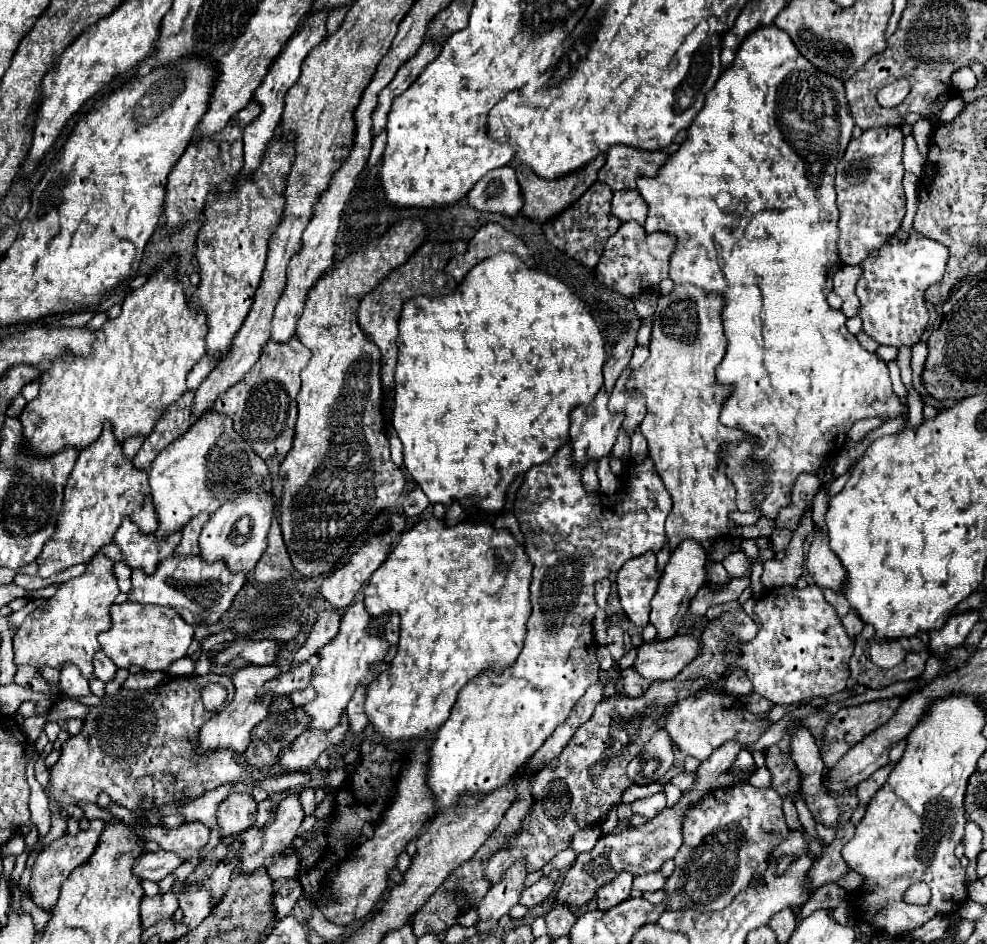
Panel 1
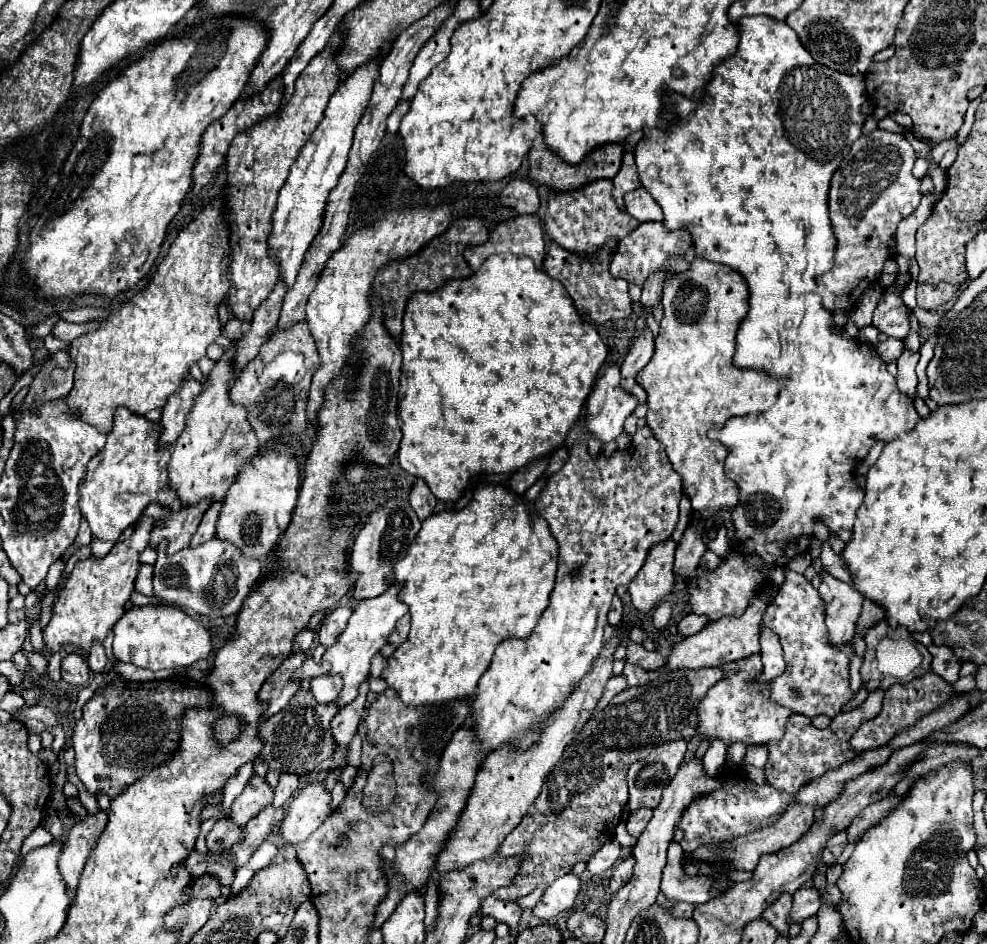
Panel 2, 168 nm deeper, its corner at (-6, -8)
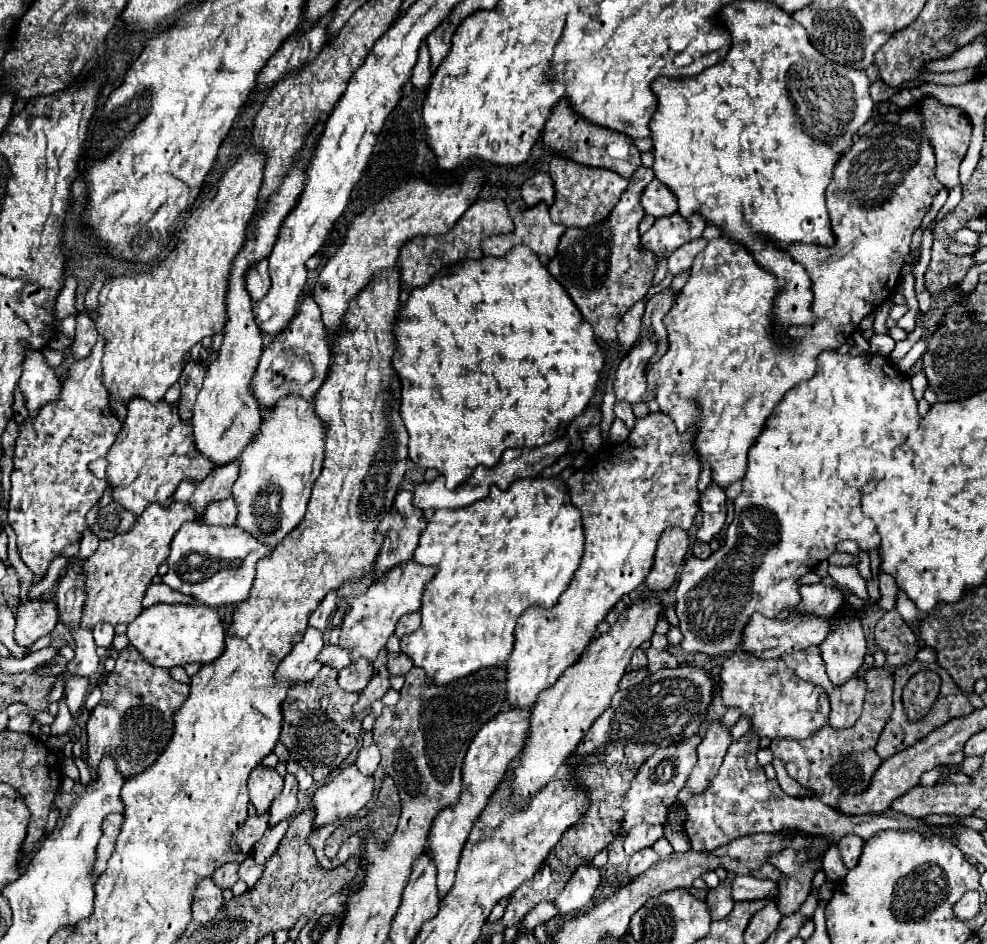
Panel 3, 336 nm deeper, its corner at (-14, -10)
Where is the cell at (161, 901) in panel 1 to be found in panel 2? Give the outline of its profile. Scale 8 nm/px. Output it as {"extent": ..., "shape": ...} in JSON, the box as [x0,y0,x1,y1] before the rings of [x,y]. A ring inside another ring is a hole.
{"extent":[186,877,220,899],"shape":[[[200,877],[192,883],[190,889],[186,889],[186,895],[194,895],[194,897],[212,897],[218,899],[220,897],[220,885],[216,879],[212,877]]]}

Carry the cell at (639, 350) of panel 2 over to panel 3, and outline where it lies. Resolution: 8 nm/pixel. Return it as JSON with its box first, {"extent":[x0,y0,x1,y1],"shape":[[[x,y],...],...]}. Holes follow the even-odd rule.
{"extent":[642,287,676,363],"shape":[[[666,287],[666,289],[662,289],[660,293],[656,293],[656,295],[646,303],[646,311],[644,311],[644,315],[642,315],[642,327],[644,327],[644,329],[654,327],[656,337],[658,337],[658,353],[656,353],[656,357],[654,357],[650,363],[658,361],[658,357],[662,357],[662,355],[666,353],[666,349],[668,349],[668,343],[666,343],[666,327],[664,327],[662,319],[664,319],[664,315],[672,309],[674,301],[676,301],[676,293],[674,293],[670,287]]]}

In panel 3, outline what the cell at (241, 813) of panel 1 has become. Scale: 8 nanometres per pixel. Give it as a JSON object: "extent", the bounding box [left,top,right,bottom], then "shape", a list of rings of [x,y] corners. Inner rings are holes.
{"extent":[248,765,282,813],"shape":[[[258,765],[250,773],[248,789],[250,789],[250,803],[256,807],[256,813],[266,813],[270,809],[270,803],[282,791],[282,777],[276,773],[276,769]]]}

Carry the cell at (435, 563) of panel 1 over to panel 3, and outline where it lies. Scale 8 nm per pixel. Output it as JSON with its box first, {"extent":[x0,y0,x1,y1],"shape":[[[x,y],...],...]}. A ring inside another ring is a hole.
{"extent":[400,477,582,685],"shape":[[[558,477],[522,479],[512,483],[506,491],[492,485],[486,499],[454,511],[436,511],[420,535],[414,561],[420,565],[436,565],[438,573],[426,585],[422,595],[422,623],[416,631],[402,637],[400,649],[438,685],[474,673],[484,665],[504,663],[514,647],[514,627],[518,617],[530,605],[552,607],[558,601],[560,593],[568,587],[572,573],[578,569],[582,551],[582,515],[580,509],[572,505],[566,483]]]}

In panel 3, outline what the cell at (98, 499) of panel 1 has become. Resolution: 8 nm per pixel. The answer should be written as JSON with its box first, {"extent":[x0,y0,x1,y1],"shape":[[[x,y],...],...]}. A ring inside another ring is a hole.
{"extent":[108,397,212,517],"shape":[[[134,397],[128,403],[128,415],[122,423],[122,431],[118,433],[112,449],[108,451],[108,483],[114,485],[114,501],[120,503],[124,509],[132,511],[136,517],[146,509],[148,503],[160,501],[162,505],[170,505],[174,499],[174,491],[180,485],[182,479],[194,479],[200,483],[212,469],[212,461],[208,457],[202,457],[196,451],[194,435],[192,435],[192,421],[182,421],[178,413],[178,401],[166,403],[164,399],[158,403],[144,401],[142,397]]]}

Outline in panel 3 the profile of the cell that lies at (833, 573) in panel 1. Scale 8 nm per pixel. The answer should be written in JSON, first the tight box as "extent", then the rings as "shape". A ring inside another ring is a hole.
{"extent":[820,621,866,687],"shape":[[[840,621],[820,645],[828,679],[838,687],[858,673],[866,655],[866,639],[860,621]]]}

